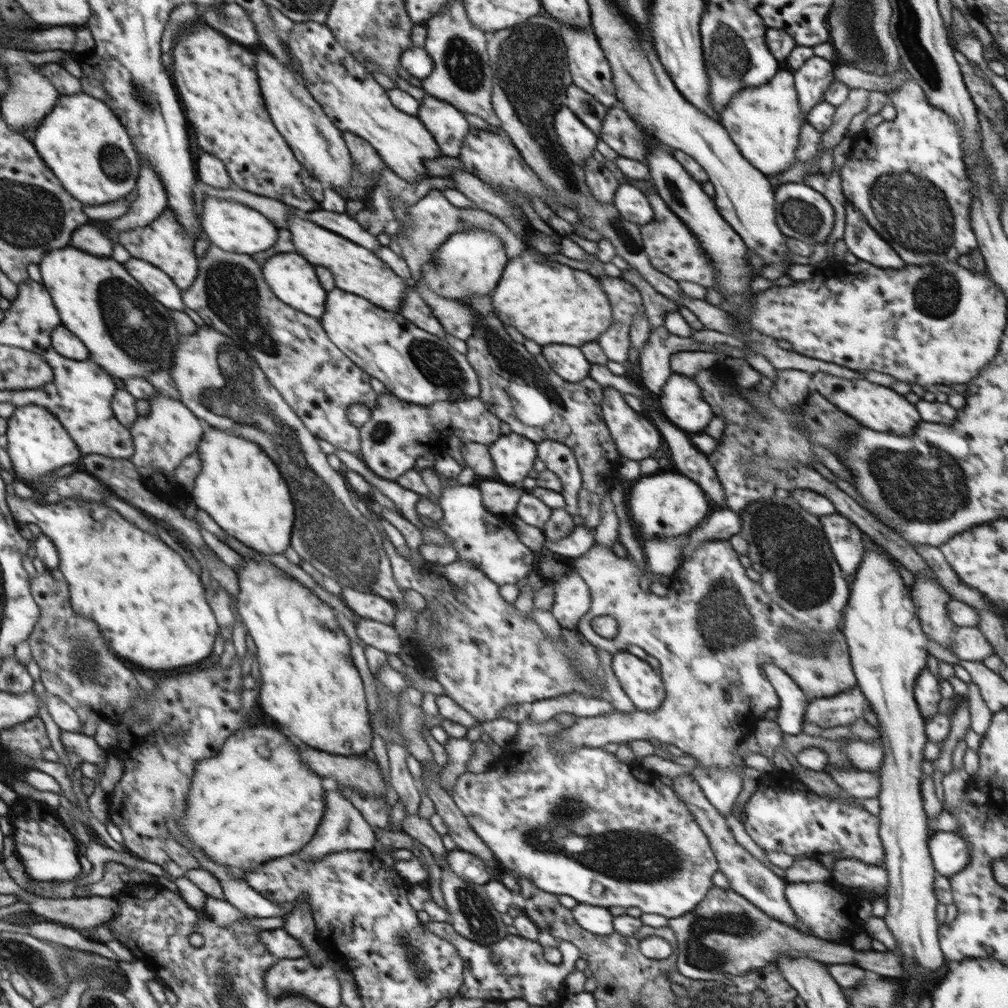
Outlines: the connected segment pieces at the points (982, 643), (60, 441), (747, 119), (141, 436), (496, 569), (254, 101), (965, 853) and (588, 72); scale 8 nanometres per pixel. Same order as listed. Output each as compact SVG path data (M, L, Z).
M958 627L953 638L952 652L960 660L974 662L982 662L995 654L993 646L977 627Z
M38 405L16 407L11 417L7 418L5 434L8 439L7 452L14 474L28 482L42 482L49 474L56 474L56 470L61 466L72 466L72 463L80 465L82 451L59 421L59 417L52 414L47 407Z
M778 72L766 84L736 93L722 112L720 121L742 156L766 176L774 176L794 165L796 148L800 146L801 126L807 117L800 111L792 74Z
M157 391L147 401L151 404L150 413L139 415L129 428L136 448L130 460L141 478L152 482L152 488L164 489L167 501L175 501L176 494L183 495L184 490L174 479L175 470L184 458L198 450L204 433L203 423L186 404L170 395L159 394Z
M452 482L442 486L441 497L437 502L443 510L443 517L436 527L452 540L458 560L472 562L498 588L506 584L521 585L527 579L533 570L533 552L519 541L510 517L495 515L486 510L478 484L458 485Z
M202 21L191 24L184 34L181 32L177 42L171 52L174 56L172 74L176 74L176 86L180 86L180 94L184 94L184 106L188 106L188 118L192 118L200 148L216 154L240 188L282 200L306 214L321 210L324 185L298 162L274 128L260 94L254 56Z
M936 831L928 841L936 872L951 877L969 865L971 846L968 840L955 832Z
M561 24L561 37L565 42L569 72L573 84L578 86L578 89L592 94L592 97L606 108L619 105L618 98L615 96L612 68L608 64L608 59L605 57L604 51L599 45L593 28L591 26L588 28L575 28L575 26Z

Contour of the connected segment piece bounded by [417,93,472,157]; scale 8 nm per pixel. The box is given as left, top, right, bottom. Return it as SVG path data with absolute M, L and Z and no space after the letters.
M426 93L417 117L438 143L442 155L457 157L461 154L466 136L472 130L464 113Z

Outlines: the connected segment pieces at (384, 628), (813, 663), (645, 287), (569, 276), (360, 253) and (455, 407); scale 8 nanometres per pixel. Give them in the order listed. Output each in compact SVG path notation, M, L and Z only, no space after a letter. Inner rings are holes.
M358 619L356 633L367 645L386 654L398 654L405 643L392 625L386 625L372 619Z
M709 540L703 542L696 550L696 554L692 555L692 558L688 558L684 564L681 564L671 577L669 584L670 593L667 597L660 597L654 595L651 592L644 592L640 588L640 578L644 575L640 571L640 567L632 561L632 558L625 557L619 558L612 551L595 544L586 554L580 556L578 559L573 560L574 570L579 576L586 582L591 594L591 607L590 610L580 620L577 630L581 635L586 637L588 642L591 642L596 648L601 648L614 655L620 651L624 651L627 645L638 645L641 649L644 649L648 654L656 657L660 662L660 678L663 680L666 697L664 702L654 712L646 712L644 710L632 711L632 713L624 713L618 710L613 710L610 714L601 714L600 716L592 717L577 717L577 721L574 725L565 728L561 735L557 738L557 750L572 751L573 746L588 746L588 747L603 747L605 744L621 744L622 742L630 742L631 740L648 740L648 738L656 738L660 742L667 742L668 744L676 745L680 750L684 752L686 756L692 756L698 762L697 766L701 766L705 769L716 768L729 768L730 770L737 770L737 768L743 768L743 759L738 755L737 747L741 742L748 737L754 724L760 719L760 715L764 715L769 708L776 708L779 706L779 697L776 695L776 690L772 687L771 682L760 673L760 666L766 663L775 664L778 668L781 668L786 674L789 674L795 681L796 686L800 688L800 692L804 694L804 698L808 698L810 701L816 699L829 698L840 694L845 688L854 688L857 686L857 680L851 667L851 658L849 657L849 646L847 645L844 633L836 631L835 633L823 633L816 631L812 632L808 630L808 626L804 626L802 622L798 622L792 616L788 615L788 612L784 610L780 605L776 604L772 597L769 597L764 588L760 586L760 583L753 582L746 575L746 568L742 566L738 555L729 540ZM609 615L618 622L618 633L612 639L604 639L600 635L597 635L592 628L592 620L595 617ZM787 630L796 630L803 632L807 637L810 636L814 640L823 640L824 644L828 644L828 650L823 654L801 654L790 649L790 646L784 641L785 636L783 632Z
M632 266L631 269L622 272L621 278L632 283L640 292L644 313L648 317L651 330L664 324L666 313L678 311L682 307L680 304L676 304L674 300L656 292L656 289Z
M533 248L507 262L502 278L491 295L497 317L506 326L514 326L520 334L536 344L568 344L582 346L596 340L613 322L611 302L594 275L574 270L552 260L540 260Z
M298 214L288 216L288 230L292 234L296 252L308 258L310 264L325 266L333 274L335 286L340 290L366 298L384 310L398 312L404 295L412 287L412 281L396 275L378 255Z
M379 395L377 405L371 409L370 420L359 428L359 457L376 476L395 481L413 468L418 457L424 454L434 454L438 457L440 453L444 453L449 436L457 436L462 444L492 444L502 436L500 422L480 397L435 402L430 406L412 406L394 396Z

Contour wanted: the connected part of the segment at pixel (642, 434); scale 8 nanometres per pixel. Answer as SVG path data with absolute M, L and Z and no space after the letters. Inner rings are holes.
M611 386L603 387L603 401L601 402L604 422L611 432L611 438L615 441L620 456L628 460L641 461L654 456L662 446L661 434L647 417L634 411L625 401L619 390Z

